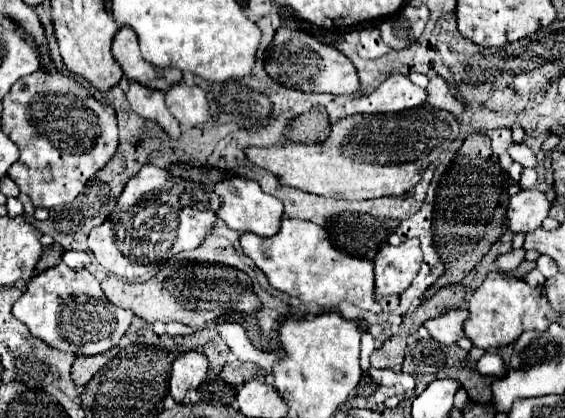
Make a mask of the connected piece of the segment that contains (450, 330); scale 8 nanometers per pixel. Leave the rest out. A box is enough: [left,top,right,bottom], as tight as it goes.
[424,309,468,345]

